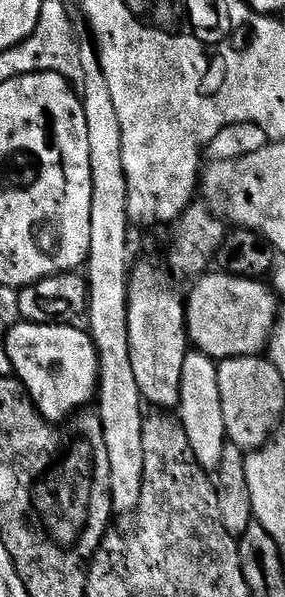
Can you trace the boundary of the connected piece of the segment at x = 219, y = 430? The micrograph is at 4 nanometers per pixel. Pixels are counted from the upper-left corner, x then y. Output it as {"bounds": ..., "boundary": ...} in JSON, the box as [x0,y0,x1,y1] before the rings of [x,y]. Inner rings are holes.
{"bounds":[177,349,227,473],"boundary":[[[194,349],[188,350],[185,366],[181,369],[181,397],[177,408],[177,418],[182,423],[193,445],[197,461],[208,473],[218,472],[227,453],[227,430],[225,413],[221,409],[221,384],[217,381],[219,365],[216,360]]]}

